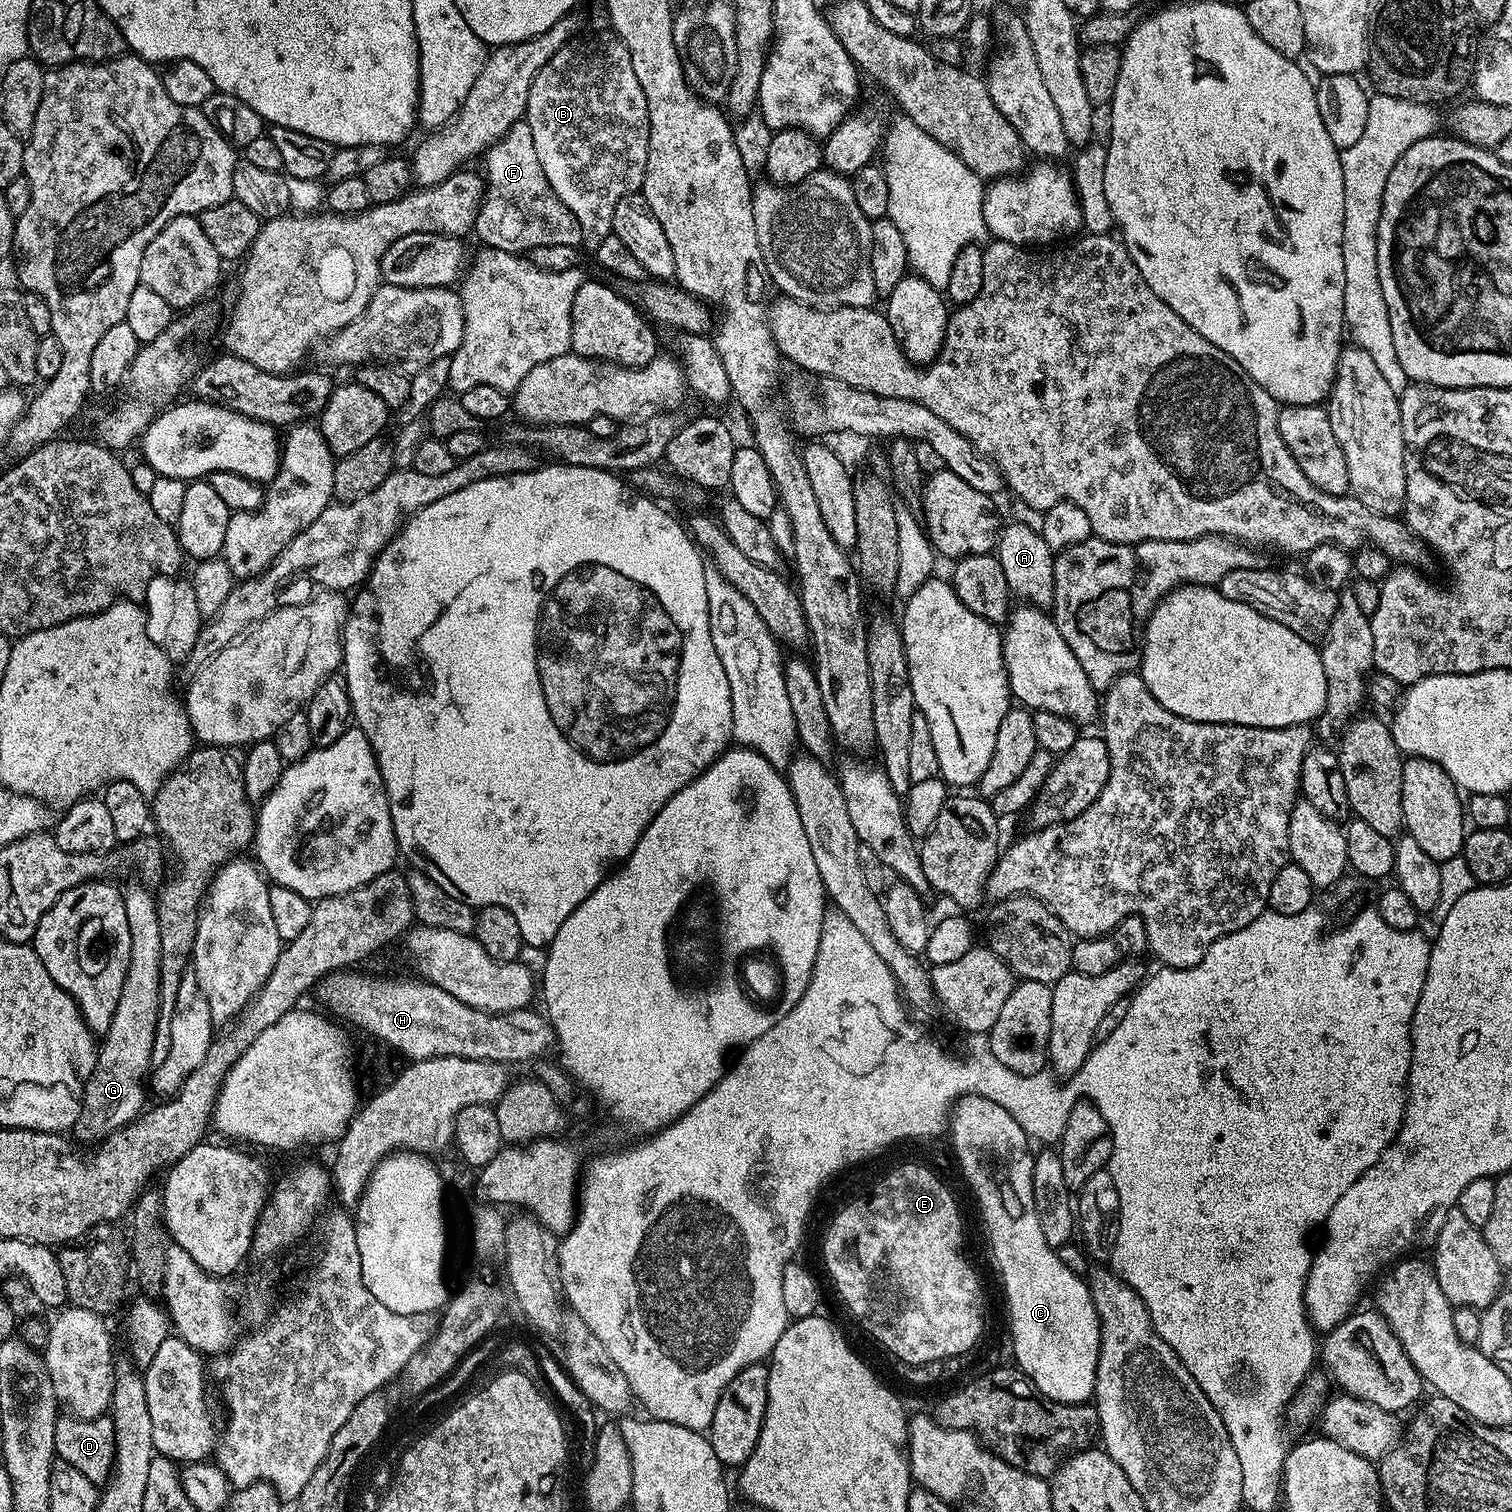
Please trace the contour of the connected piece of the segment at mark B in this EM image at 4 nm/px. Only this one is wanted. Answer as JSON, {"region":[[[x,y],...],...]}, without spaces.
{"region":[[[605,30],[592,38],[577,37],[560,47],[534,76],[525,120],[530,126],[534,150],[546,180],[562,204],[574,214],[582,232],[583,249],[594,254],[612,233],[614,209],[618,202],[643,189],[649,156],[649,110],[625,44],[615,33]]]}

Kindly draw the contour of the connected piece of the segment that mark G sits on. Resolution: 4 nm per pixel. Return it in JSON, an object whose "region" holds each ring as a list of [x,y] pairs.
{"region":[[[143,883],[132,884],[129,888],[123,889],[124,905],[126,906],[126,922],[130,922],[130,966],[126,970],[126,982],[122,986],[122,998],[118,1000],[118,1010],[114,1012],[114,1018],[110,1024],[110,1030],[105,1033],[102,1038],[102,1043],[99,1045],[96,1053],[96,1065],[94,1070],[90,1074],[90,1078],[86,1082],[84,1087],[84,1093],[82,1094],[82,1106],[80,1107],[80,1113],[76,1119],[76,1126],[74,1129],[74,1136],[77,1141],[80,1140],[93,1140],[93,1142],[99,1142],[105,1140],[106,1137],[114,1134],[119,1128],[127,1128],[141,1112],[145,1111],[146,1103],[144,1104],[144,1079],[149,1079],[151,1064],[151,1047],[154,1046],[154,1036],[156,1030],[156,1019],[159,1016],[159,1002],[160,1002],[160,951],[162,950],[162,934],[160,933],[160,927],[158,926],[158,910],[156,909],[157,897],[145,886]]]}

